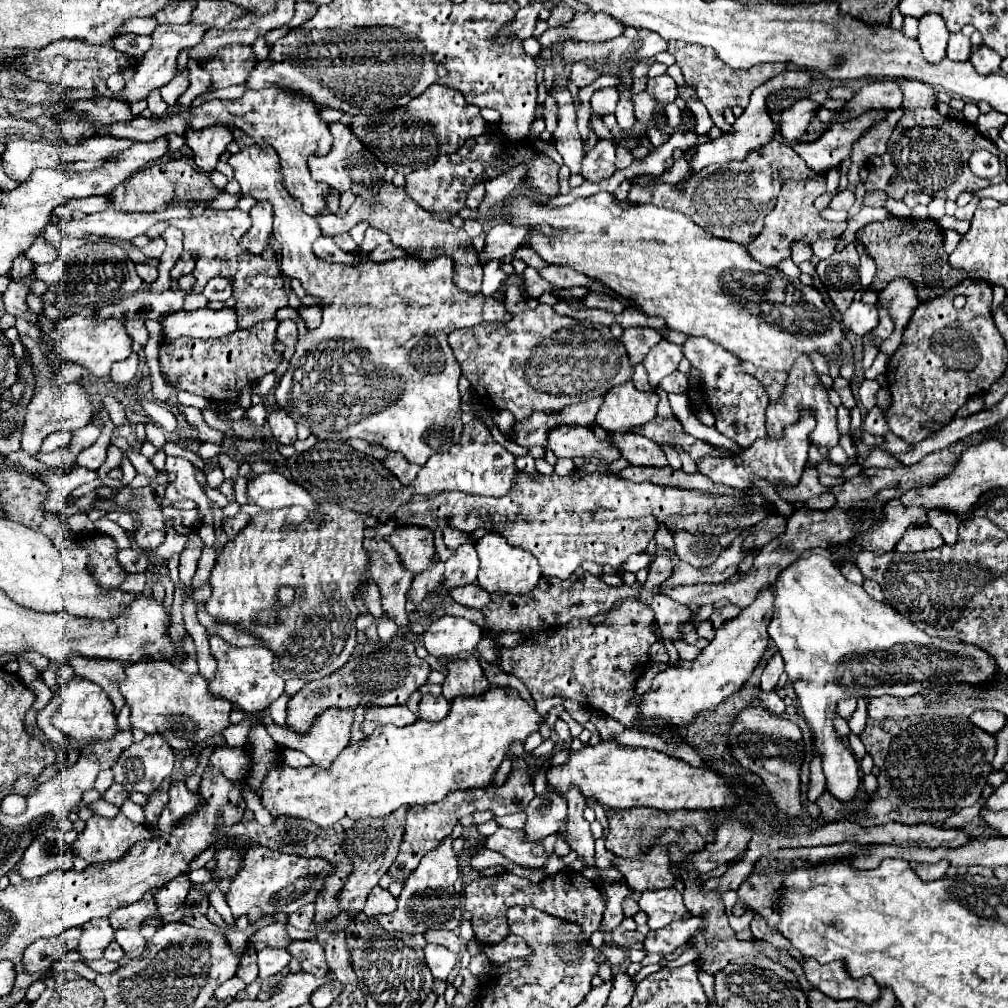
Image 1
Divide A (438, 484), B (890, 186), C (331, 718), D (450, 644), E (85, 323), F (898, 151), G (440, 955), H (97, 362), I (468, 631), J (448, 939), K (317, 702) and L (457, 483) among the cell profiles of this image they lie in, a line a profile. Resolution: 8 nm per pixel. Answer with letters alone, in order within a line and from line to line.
A L
B F
C
D I
E H
G
J
K

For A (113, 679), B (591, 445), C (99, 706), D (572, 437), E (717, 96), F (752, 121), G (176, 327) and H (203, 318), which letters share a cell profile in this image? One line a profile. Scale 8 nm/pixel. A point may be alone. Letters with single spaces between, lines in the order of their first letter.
A
B D
C
E
F
G H

